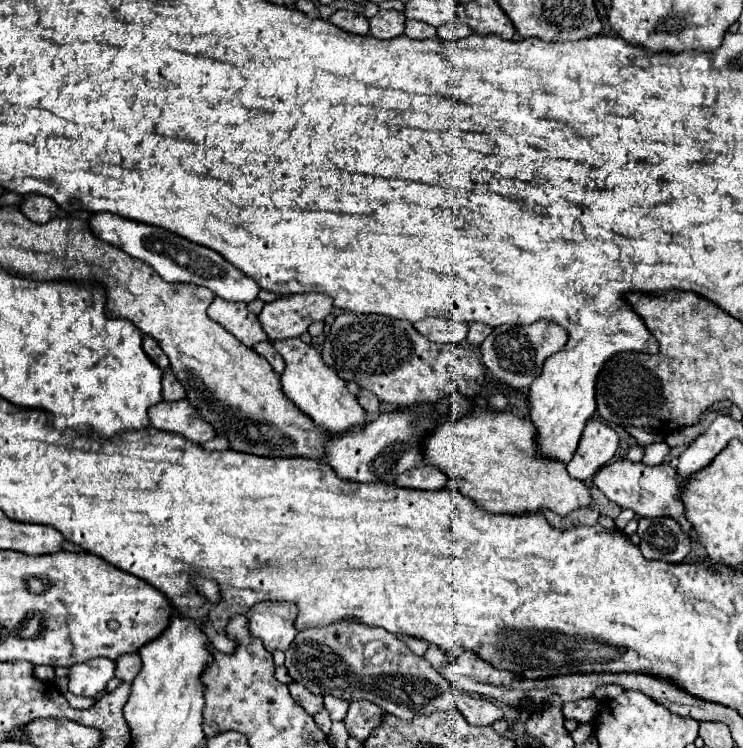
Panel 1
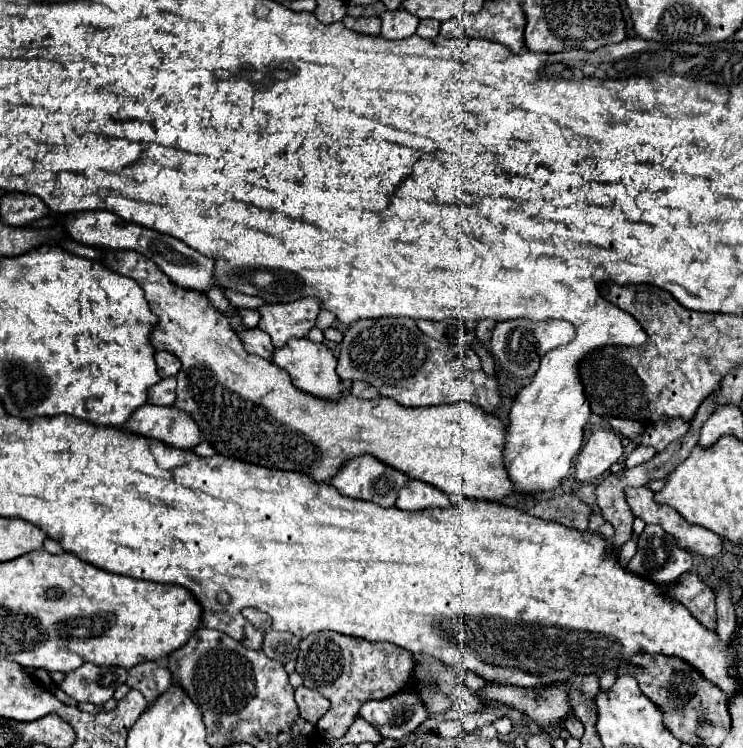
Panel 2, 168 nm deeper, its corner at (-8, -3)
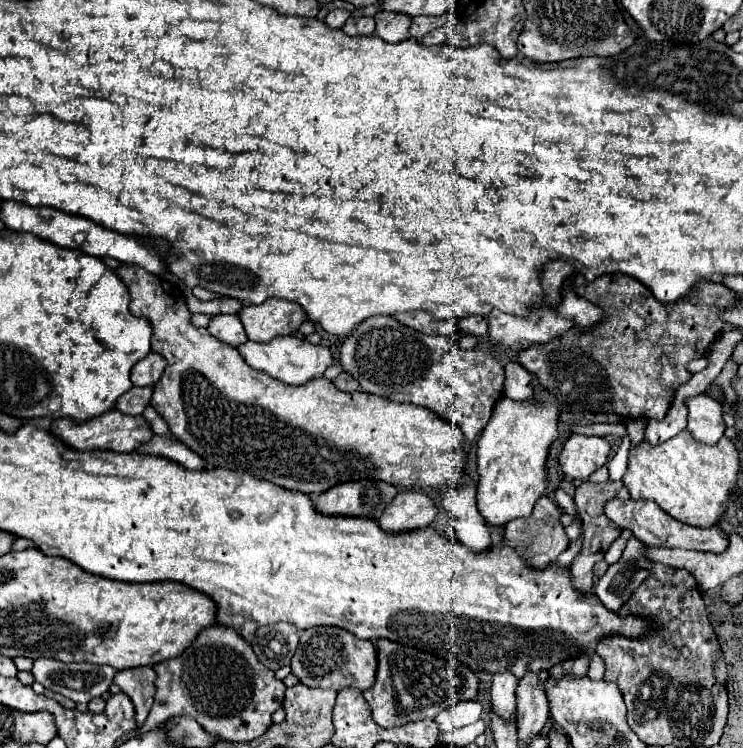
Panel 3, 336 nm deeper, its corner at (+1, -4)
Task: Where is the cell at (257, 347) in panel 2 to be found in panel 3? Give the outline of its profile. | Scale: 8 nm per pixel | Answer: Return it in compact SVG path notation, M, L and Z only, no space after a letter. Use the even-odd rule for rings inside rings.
M235 314L211 316L211 320L207 324L207 330L209 330L211 336L215 336L215 338L231 344L231 346L239 346L247 340L247 336L243 332L243 324Z

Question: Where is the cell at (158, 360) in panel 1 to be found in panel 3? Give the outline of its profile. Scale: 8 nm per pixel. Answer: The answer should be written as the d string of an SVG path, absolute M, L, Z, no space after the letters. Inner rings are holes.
M147 354L131 368L131 380L135 386L153 386L165 370L165 358L159 354Z

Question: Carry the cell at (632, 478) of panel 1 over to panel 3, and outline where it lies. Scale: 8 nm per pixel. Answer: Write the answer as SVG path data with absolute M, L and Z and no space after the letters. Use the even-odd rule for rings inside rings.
M607 500L603 506L605 516L609 516L619 528L627 528L633 532L633 536L645 544L661 546L661 548L685 548L685 550L697 550L697 552L725 552L727 536L725 532L715 524L711 528L695 528L689 524L681 524L679 520L673 520L667 512L663 512L653 500Z

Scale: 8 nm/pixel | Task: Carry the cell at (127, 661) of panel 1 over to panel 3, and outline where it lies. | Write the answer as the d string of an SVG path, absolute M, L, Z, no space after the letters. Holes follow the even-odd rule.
M151 666L121 670L121 672L115 674L115 680L113 682L135 704L137 728L141 728L141 724L145 722L145 718L147 718L147 714L149 714L149 710L153 706L153 696L155 696L155 670Z

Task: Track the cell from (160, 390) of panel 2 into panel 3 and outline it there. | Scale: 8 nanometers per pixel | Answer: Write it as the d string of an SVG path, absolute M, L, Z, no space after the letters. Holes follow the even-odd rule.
M135 386L129 392L125 392L123 396L119 396L119 400L115 402L115 408L119 412L125 412L127 416L139 416L139 414L143 414L145 406L149 404L151 392L153 392L153 386L147 386L147 388Z

